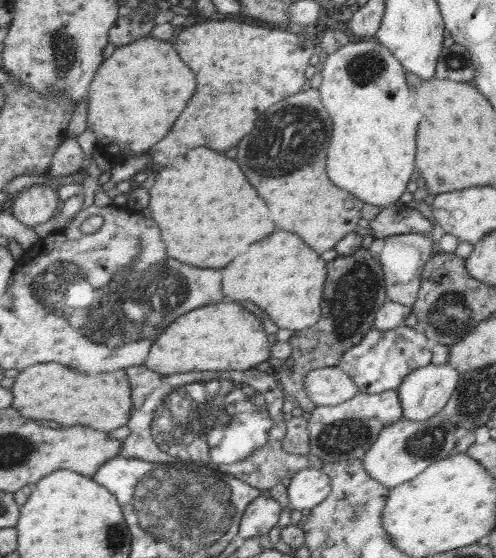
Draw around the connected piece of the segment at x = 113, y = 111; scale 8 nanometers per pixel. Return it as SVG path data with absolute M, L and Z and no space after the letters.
M148 36L116 47L113 54L100 64L88 94L87 129L98 138L97 150L115 165L132 156L146 154L156 142L160 142L168 134L174 120L180 116L180 112L192 98L194 90L196 78L192 70L180 60L176 47L169 41Z

